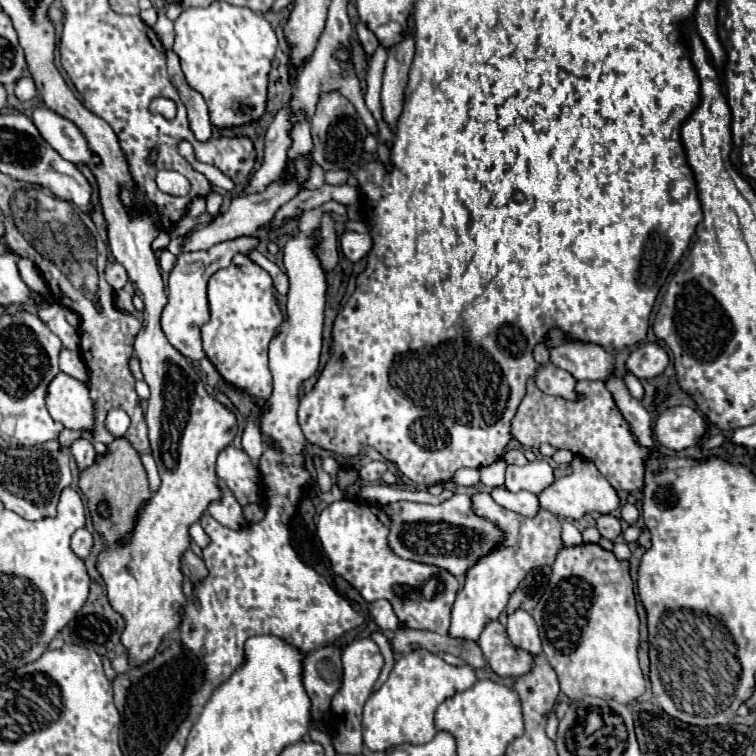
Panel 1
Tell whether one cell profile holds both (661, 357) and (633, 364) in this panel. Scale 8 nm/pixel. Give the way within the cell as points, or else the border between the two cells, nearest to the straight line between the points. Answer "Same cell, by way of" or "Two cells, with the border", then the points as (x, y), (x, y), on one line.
Same cell, by way of (656, 368), (637, 372)

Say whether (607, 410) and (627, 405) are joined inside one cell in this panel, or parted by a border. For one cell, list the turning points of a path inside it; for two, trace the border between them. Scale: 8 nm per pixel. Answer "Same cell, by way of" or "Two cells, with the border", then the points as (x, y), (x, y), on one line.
Two cells, with the border (605, 383), (607, 389), (613, 394), (618, 410), (621, 411), (621, 415), (625, 417), (626, 422), (629, 422), (633, 432)

